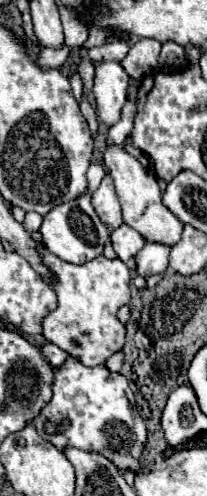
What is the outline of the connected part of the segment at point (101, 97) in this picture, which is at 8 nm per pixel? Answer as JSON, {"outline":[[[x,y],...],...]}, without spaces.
{"outline":[[[102,61],[96,65],[92,93],[96,97],[98,117],[108,127],[112,127],[120,119],[120,109],[126,101],[128,81],[130,77],[118,61]]]}

